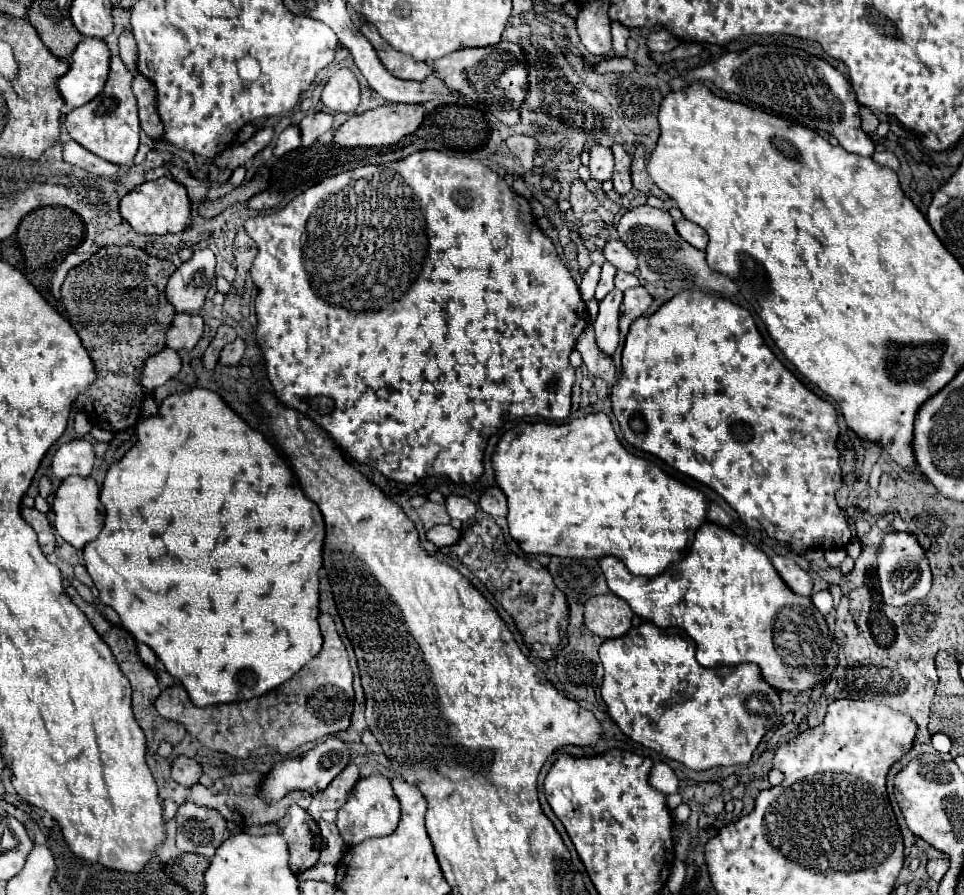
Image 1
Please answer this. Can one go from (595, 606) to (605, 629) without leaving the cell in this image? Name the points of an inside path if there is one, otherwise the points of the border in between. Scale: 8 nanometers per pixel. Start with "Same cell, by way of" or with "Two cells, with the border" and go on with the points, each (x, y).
Same cell, by way of (598, 618)

